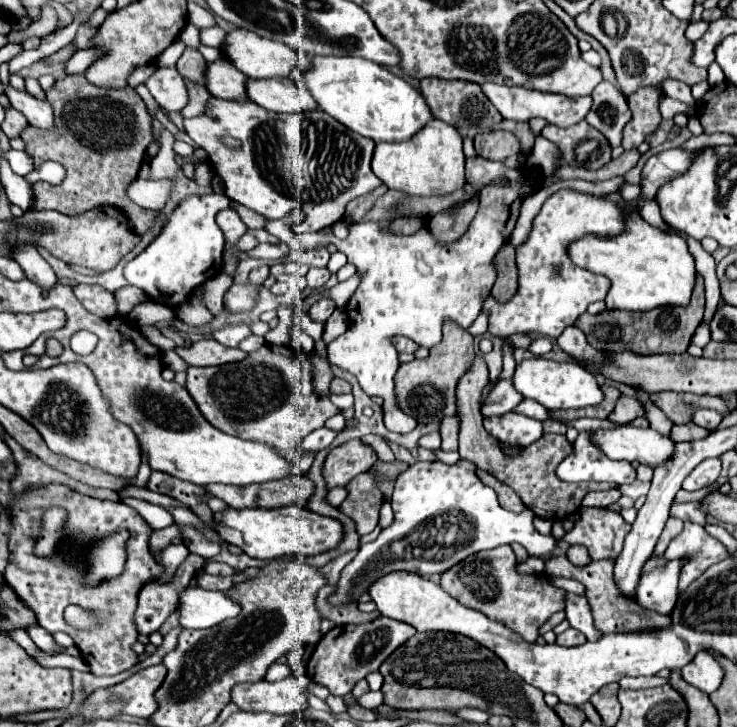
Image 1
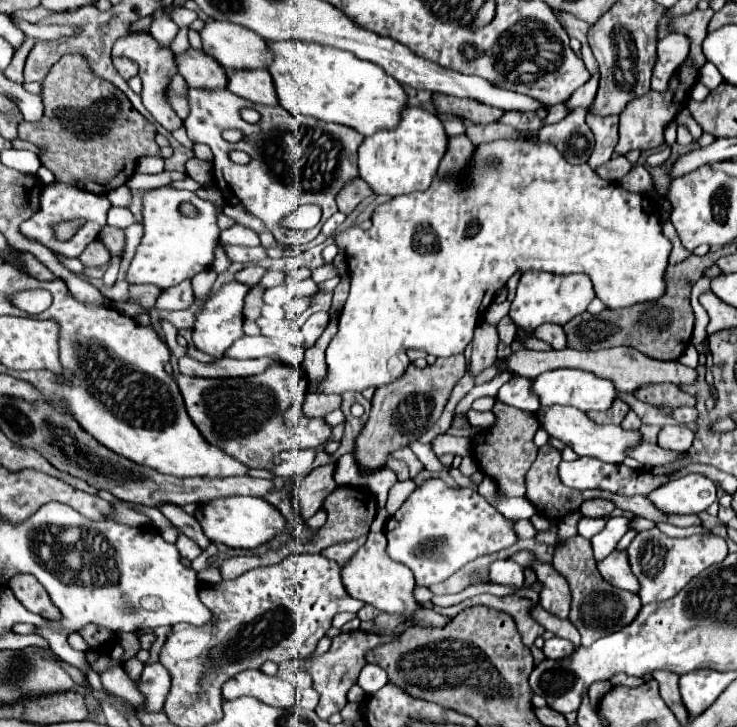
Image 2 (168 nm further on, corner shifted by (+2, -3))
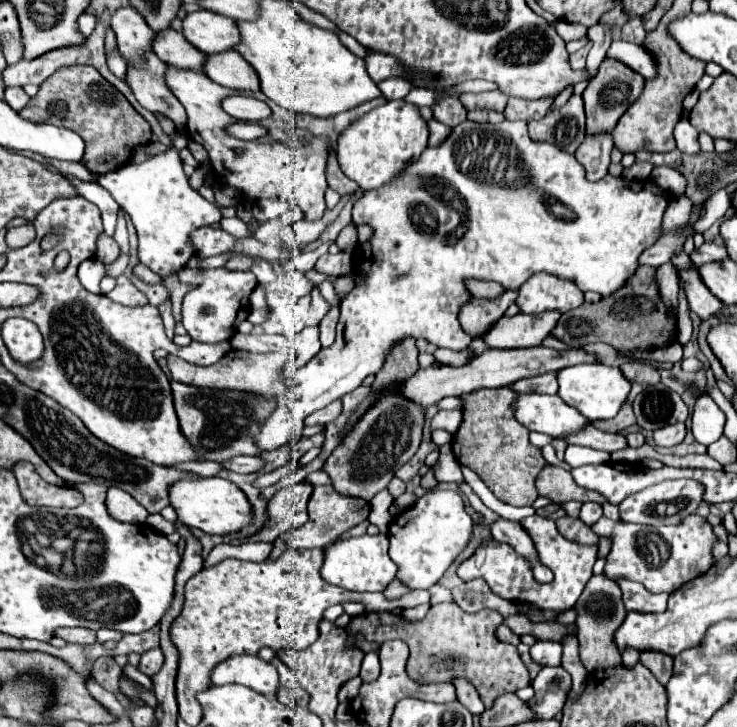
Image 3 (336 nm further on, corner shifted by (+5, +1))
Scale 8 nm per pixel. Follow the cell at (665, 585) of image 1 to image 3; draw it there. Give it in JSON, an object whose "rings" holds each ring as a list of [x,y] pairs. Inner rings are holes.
{"rings":[[[690,515],[686,517],[686,521],[668,527],[632,525],[600,517],[590,529],[596,535],[612,537],[612,551],[606,557],[604,575],[640,581],[652,593],[672,593],[686,581],[692,581],[694,577],[706,573],[706,569],[710,569],[710,565],[714,563],[712,547],[718,537],[714,535],[712,525],[700,515]]]}

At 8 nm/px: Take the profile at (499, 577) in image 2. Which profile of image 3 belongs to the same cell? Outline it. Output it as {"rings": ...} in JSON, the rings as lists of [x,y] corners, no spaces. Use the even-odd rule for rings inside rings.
{"rings":[[[540,515],[526,517],[526,519],[520,521],[520,525],[534,539],[534,545],[540,553],[540,561],[546,567],[552,569],[552,573],[554,573],[552,583],[548,583],[548,585],[538,583],[532,577],[532,569],[530,569],[528,561],[524,557],[518,557],[514,553],[514,549],[510,549],[510,545],[502,545],[498,541],[488,541],[484,545],[480,545],[476,549],[476,553],[458,567],[458,575],[464,581],[484,579],[496,595],[500,595],[502,599],[508,599],[508,601],[536,605],[536,607],[546,609],[546,611],[566,611],[566,609],[570,609],[574,605],[574,601],[580,597],[586,581],[592,577],[592,567],[598,559],[598,545],[570,543],[568,539],[564,539],[558,533],[556,523],[552,519],[546,519],[546,517],[540,517]]]}

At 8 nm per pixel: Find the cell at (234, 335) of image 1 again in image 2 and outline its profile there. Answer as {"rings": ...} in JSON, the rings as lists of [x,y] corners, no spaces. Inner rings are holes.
{"rings":[[[231,281],[225,283],[217,293],[209,295],[205,299],[205,303],[201,305],[201,309],[197,309],[195,313],[195,323],[193,323],[193,343],[197,349],[213,355],[213,357],[223,357],[225,351],[233,345],[233,341],[237,341],[243,335],[243,299],[247,295],[249,287],[239,283],[239,281]]]}

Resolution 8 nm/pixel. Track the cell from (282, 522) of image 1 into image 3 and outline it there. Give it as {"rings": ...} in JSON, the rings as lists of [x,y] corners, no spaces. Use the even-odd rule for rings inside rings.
{"rings":[[[206,477],[198,481],[178,481],[170,487],[170,505],[176,509],[178,519],[192,527],[200,529],[208,535],[230,535],[246,529],[254,521],[254,511],[244,495],[232,481],[222,477]]]}

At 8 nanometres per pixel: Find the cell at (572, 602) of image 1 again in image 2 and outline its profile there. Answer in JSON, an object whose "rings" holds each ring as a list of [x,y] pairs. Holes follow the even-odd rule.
{"rings":[[[533,559],[527,565],[531,571],[535,571],[539,583],[541,583],[541,599],[539,603],[543,605],[545,611],[567,619],[569,607],[571,607],[571,591],[561,573],[551,567],[551,563],[543,563],[539,559]]]}

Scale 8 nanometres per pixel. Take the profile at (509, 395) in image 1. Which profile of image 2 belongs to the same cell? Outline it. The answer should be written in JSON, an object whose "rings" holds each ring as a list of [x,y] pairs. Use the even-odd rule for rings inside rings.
{"rings":[[[513,377],[509,379],[497,393],[497,397],[507,403],[507,405],[513,405],[517,409],[523,409],[523,411],[529,411],[529,413],[535,413],[541,403],[537,401],[537,395],[531,391],[531,381],[525,379],[525,377]]]}

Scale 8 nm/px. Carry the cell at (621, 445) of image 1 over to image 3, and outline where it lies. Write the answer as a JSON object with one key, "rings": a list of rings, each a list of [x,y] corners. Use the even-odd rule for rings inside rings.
{"rings":[[[530,393],[516,397],[516,417],[530,431],[564,439],[582,431],[590,421],[574,407],[566,405],[558,395]]]}

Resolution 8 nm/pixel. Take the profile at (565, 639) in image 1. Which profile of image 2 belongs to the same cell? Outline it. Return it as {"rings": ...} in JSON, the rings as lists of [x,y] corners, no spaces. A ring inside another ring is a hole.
{"rings":[[[553,637],[553,639],[547,639],[545,645],[543,645],[543,653],[547,659],[561,659],[561,657],[569,657],[573,653],[573,645],[565,639],[559,639],[559,637]]]}

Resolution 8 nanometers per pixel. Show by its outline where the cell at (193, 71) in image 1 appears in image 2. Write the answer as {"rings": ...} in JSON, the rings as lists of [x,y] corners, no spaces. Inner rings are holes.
{"rings":[[[181,27],[181,29],[177,31],[177,37],[175,37],[175,41],[173,41],[171,51],[177,55],[177,53],[183,53],[185,49],[189,49],[189,47],[191,47],[191,45],[189,45],[189,41],[187,41],[187,29]]]}

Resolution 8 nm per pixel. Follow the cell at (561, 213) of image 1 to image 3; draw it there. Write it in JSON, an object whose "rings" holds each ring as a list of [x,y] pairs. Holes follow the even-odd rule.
{"rings":[[[534,273],[520,289],[516,297],[516,305],[520,307],[520,313],[528,315],[540,315],[544,311],[558,311],[558,313],[568,313],[584,303],[584,293],[574,285],[570,279],[560,279],[550,273]]]}

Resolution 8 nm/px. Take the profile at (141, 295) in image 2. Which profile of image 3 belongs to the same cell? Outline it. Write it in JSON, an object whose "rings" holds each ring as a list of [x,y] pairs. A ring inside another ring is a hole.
{"rings":[[[138,264],[134,268],[133,273],[144,281],[144,283],[150,283],[150,285],[158,285],[158,283],[162,283],[162,277],[158,277],[156,273],[152,273],[152,271],[143,264]]]}

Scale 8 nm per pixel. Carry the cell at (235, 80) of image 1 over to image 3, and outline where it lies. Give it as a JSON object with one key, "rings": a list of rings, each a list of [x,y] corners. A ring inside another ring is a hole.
{"rings":[[[170,29],[166,33],[158,33],[154,39],[154,53],[166,63],[176,69],[192,69],[202,71],[206,65],[206,53],[190,45],[182,33]]]}

